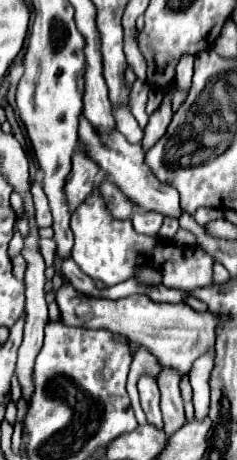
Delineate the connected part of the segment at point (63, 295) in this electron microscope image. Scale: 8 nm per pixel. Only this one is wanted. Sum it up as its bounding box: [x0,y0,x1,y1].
[57,285,221,375]

